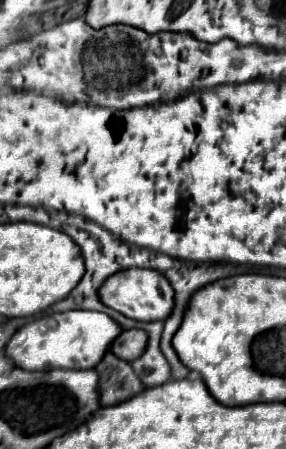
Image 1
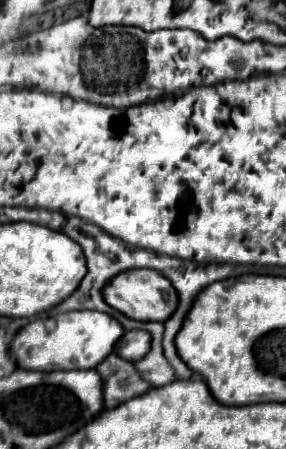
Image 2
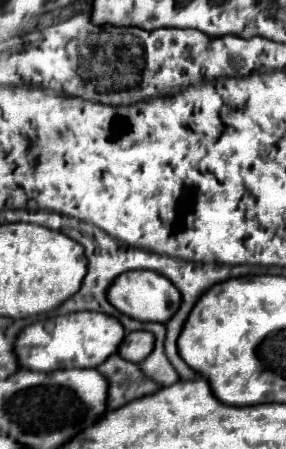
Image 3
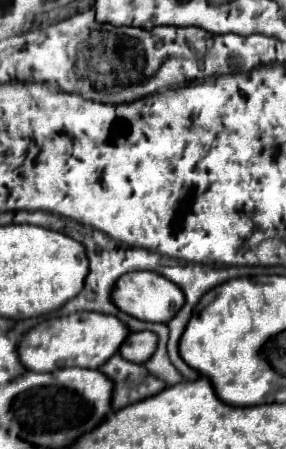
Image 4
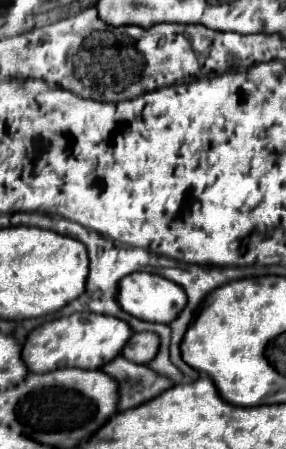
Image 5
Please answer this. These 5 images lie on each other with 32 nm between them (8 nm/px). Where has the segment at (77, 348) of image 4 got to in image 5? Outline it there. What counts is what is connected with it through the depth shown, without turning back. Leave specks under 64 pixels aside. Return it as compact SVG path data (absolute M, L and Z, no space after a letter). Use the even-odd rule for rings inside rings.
M78 312L72 316L54 318L34 328L22 346L24 348L22 356L30 372L52 372L58 368L72 368L72 366L96 370L120 354L120 348L124 348L128 336L132 336L132 328L118 318L92 312L90 314Z

